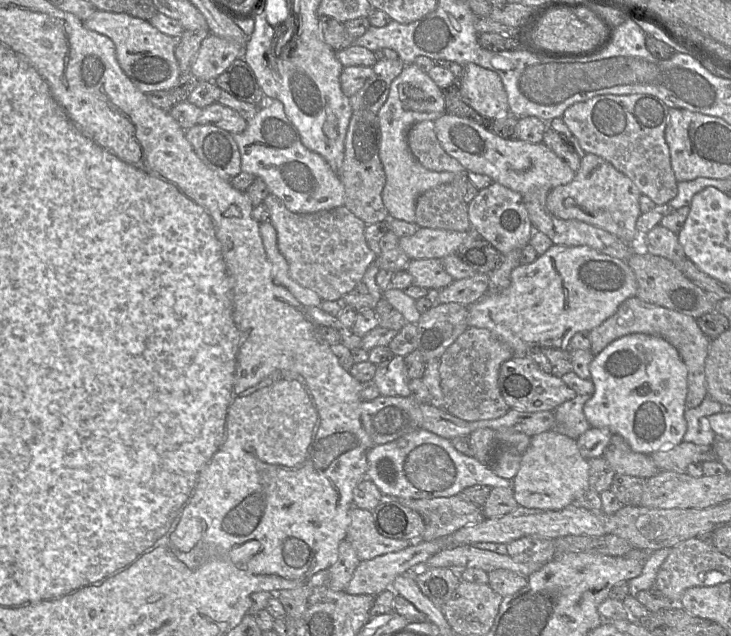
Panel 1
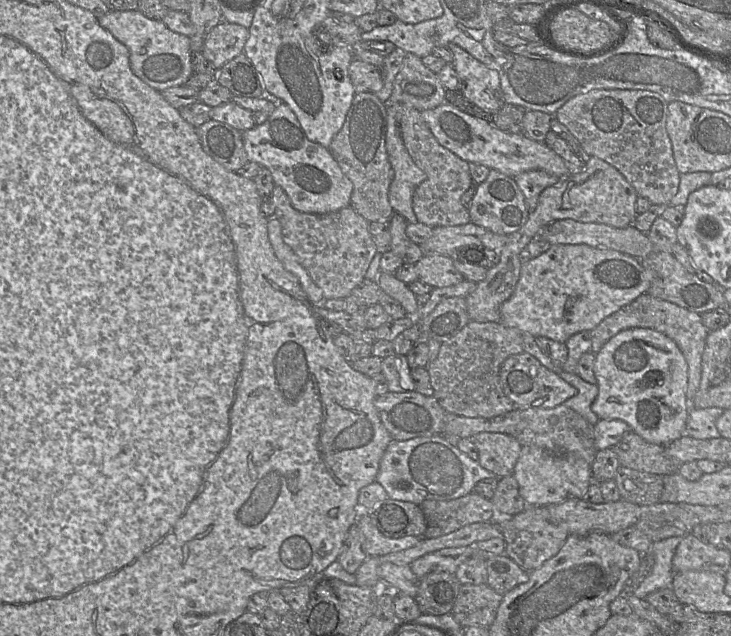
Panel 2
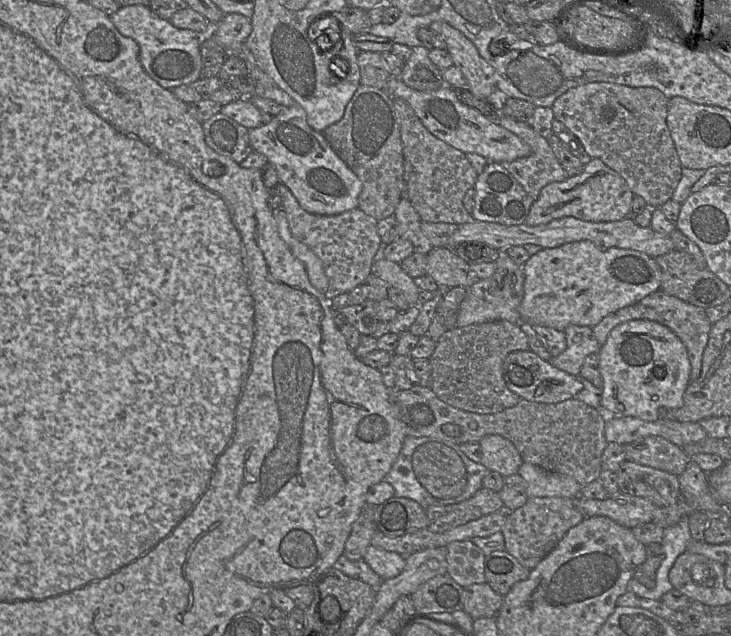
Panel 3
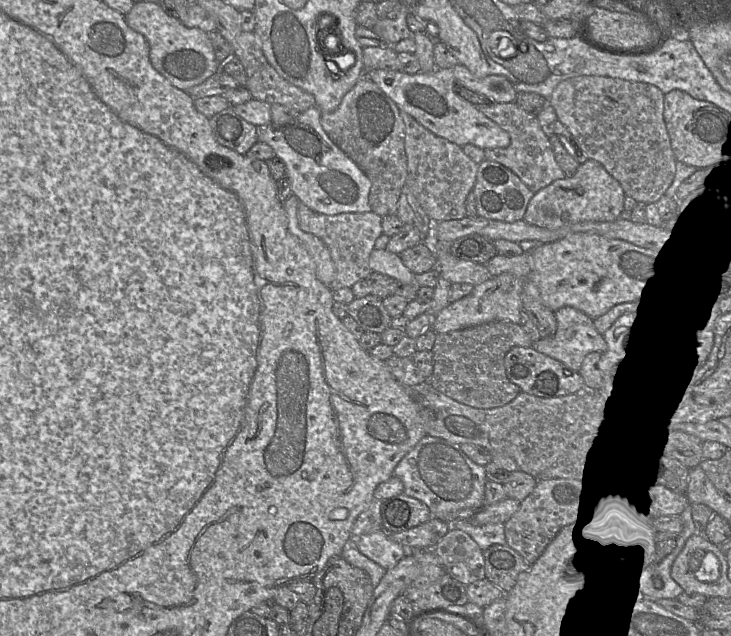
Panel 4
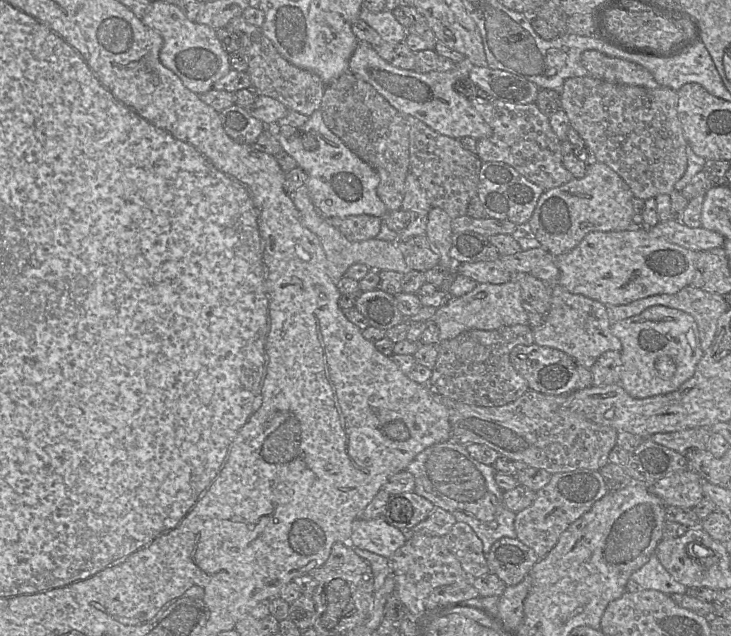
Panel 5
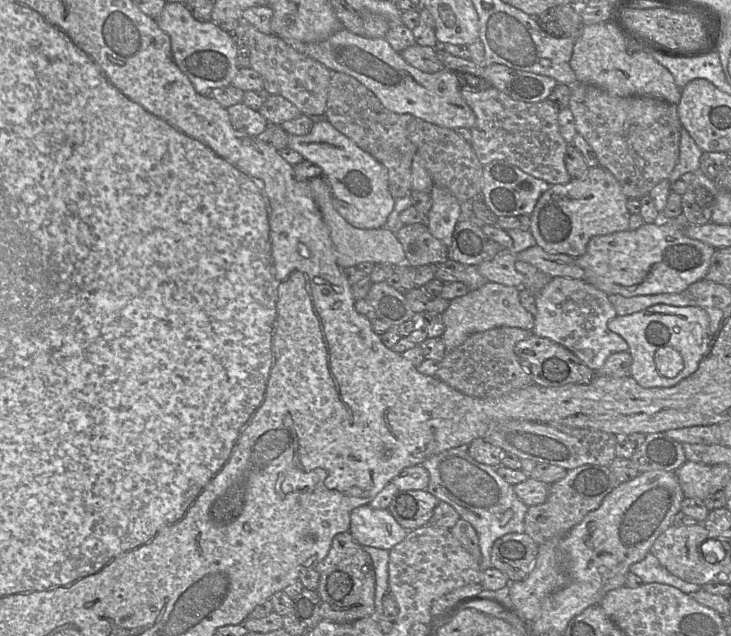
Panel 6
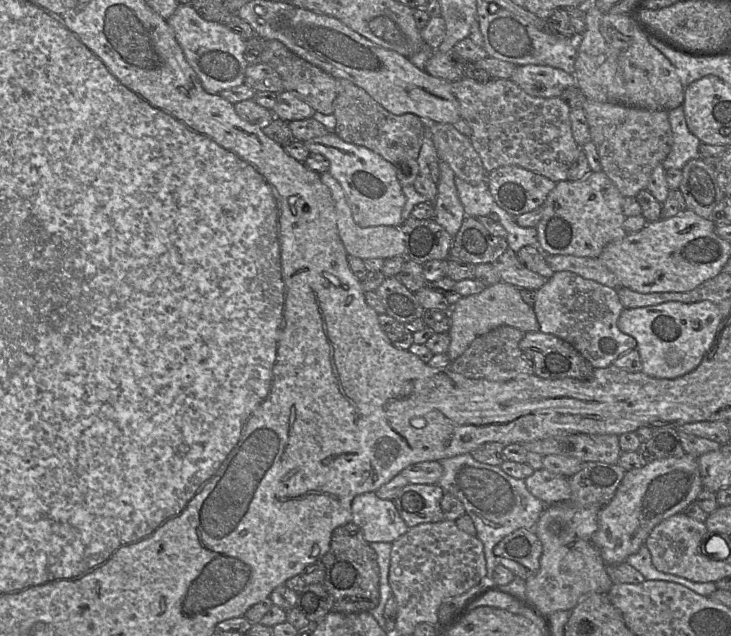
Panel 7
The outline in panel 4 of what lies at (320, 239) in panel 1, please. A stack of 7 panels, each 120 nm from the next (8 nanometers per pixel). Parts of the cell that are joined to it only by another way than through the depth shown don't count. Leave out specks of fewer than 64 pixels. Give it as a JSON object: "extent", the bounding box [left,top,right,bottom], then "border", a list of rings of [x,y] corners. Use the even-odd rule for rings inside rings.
{"extent":[298,200,383,291],"border":[[[299,200],[298,225],[304,232],[320,238],[328,247],[335,264],[335,278],[329,286],[333,291],[352,286],[372,273],[369,258],[375,249],[376,239],[383,234],[382,219],[374,212],[341,213],[325,215],[317,213]]]}

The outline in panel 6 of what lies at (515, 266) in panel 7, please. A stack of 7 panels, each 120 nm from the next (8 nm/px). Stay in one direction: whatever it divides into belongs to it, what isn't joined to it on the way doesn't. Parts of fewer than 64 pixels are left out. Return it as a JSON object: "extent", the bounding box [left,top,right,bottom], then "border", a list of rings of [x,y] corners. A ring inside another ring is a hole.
{"extent":[477,249,524,289],"border":[[[504,249],[491,261],[477,266],[477,269],[489,282],[520,289],[524,285],[524,276],[516,270],[516,261],[516,255]]]}

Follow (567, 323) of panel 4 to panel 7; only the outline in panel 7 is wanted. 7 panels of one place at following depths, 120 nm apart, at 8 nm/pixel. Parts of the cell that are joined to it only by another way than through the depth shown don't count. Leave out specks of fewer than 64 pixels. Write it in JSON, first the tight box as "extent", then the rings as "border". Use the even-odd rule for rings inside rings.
{"extent":[534,271,637,369],"border":[[[570,271],[555,272],[540,289],[536,291],[534,312],[540,324],[540,332],[552,334],[572,345],[594,369],[607,368],[618,357],[637,349],[636,340],[621,332],[617,322],[624,309],[617,290],[585,279]]]}

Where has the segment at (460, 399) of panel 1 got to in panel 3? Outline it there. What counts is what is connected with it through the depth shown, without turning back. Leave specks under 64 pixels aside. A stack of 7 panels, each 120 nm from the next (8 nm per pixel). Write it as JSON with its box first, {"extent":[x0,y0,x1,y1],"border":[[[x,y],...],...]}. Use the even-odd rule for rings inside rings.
{"extent":[429,321,527,414],"border":[[[490,321],[446,331],[429,358],[432,390],[443,402],[468,412],[494,414],[514,407],[521,398],[506,386],[503,363],[510,353],[527,350],[527,335],[520,325],[508,321]]]}

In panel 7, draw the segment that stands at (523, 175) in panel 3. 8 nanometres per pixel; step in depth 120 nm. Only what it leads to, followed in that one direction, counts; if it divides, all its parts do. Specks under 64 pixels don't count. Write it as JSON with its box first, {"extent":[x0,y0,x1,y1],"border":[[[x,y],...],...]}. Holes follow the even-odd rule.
{"extent":[451,78,581,183],"border":[[[462,78],[451,83],[451,92],[459,102],[461,119],[472,129],[469,139],[488,173],[501,166],[516,165],[555,183],[568,179],[568,170],[581,147],[572,134],[569,117],[571,108],[560,97],[530,96],[510,79],[491,79],[487,83],[479,83],[469,78]]]}

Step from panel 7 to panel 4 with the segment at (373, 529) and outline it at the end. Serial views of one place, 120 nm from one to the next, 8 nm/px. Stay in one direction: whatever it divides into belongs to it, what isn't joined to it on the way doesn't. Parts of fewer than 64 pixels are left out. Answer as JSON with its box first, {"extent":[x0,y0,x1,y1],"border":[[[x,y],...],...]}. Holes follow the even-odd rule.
{"extent":[354,530,409,570],"border":[[[384,530],[356,537],[354,545],[359,552],[386,570],[393,568],[409,553],[407,548],[391,540]]]}

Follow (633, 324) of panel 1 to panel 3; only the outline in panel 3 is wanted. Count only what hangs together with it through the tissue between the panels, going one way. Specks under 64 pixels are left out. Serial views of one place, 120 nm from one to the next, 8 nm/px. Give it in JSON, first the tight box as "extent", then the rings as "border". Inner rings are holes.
{"extent":[593,289,712,381],"border":[[[659,289],[658,291],[647,295],[640,301],[621,308],[603,318],[593,327],[594,336],[602,347],[613,328],[624,322],[638,319],[658,322],[668,327],[679,337],[687,349],[688,358],[691,364],[690,381],[696,380],[701,373],[702,357],[708,343],[709,332],[712,326],[706,315],[705,309],[668,295]]]}

